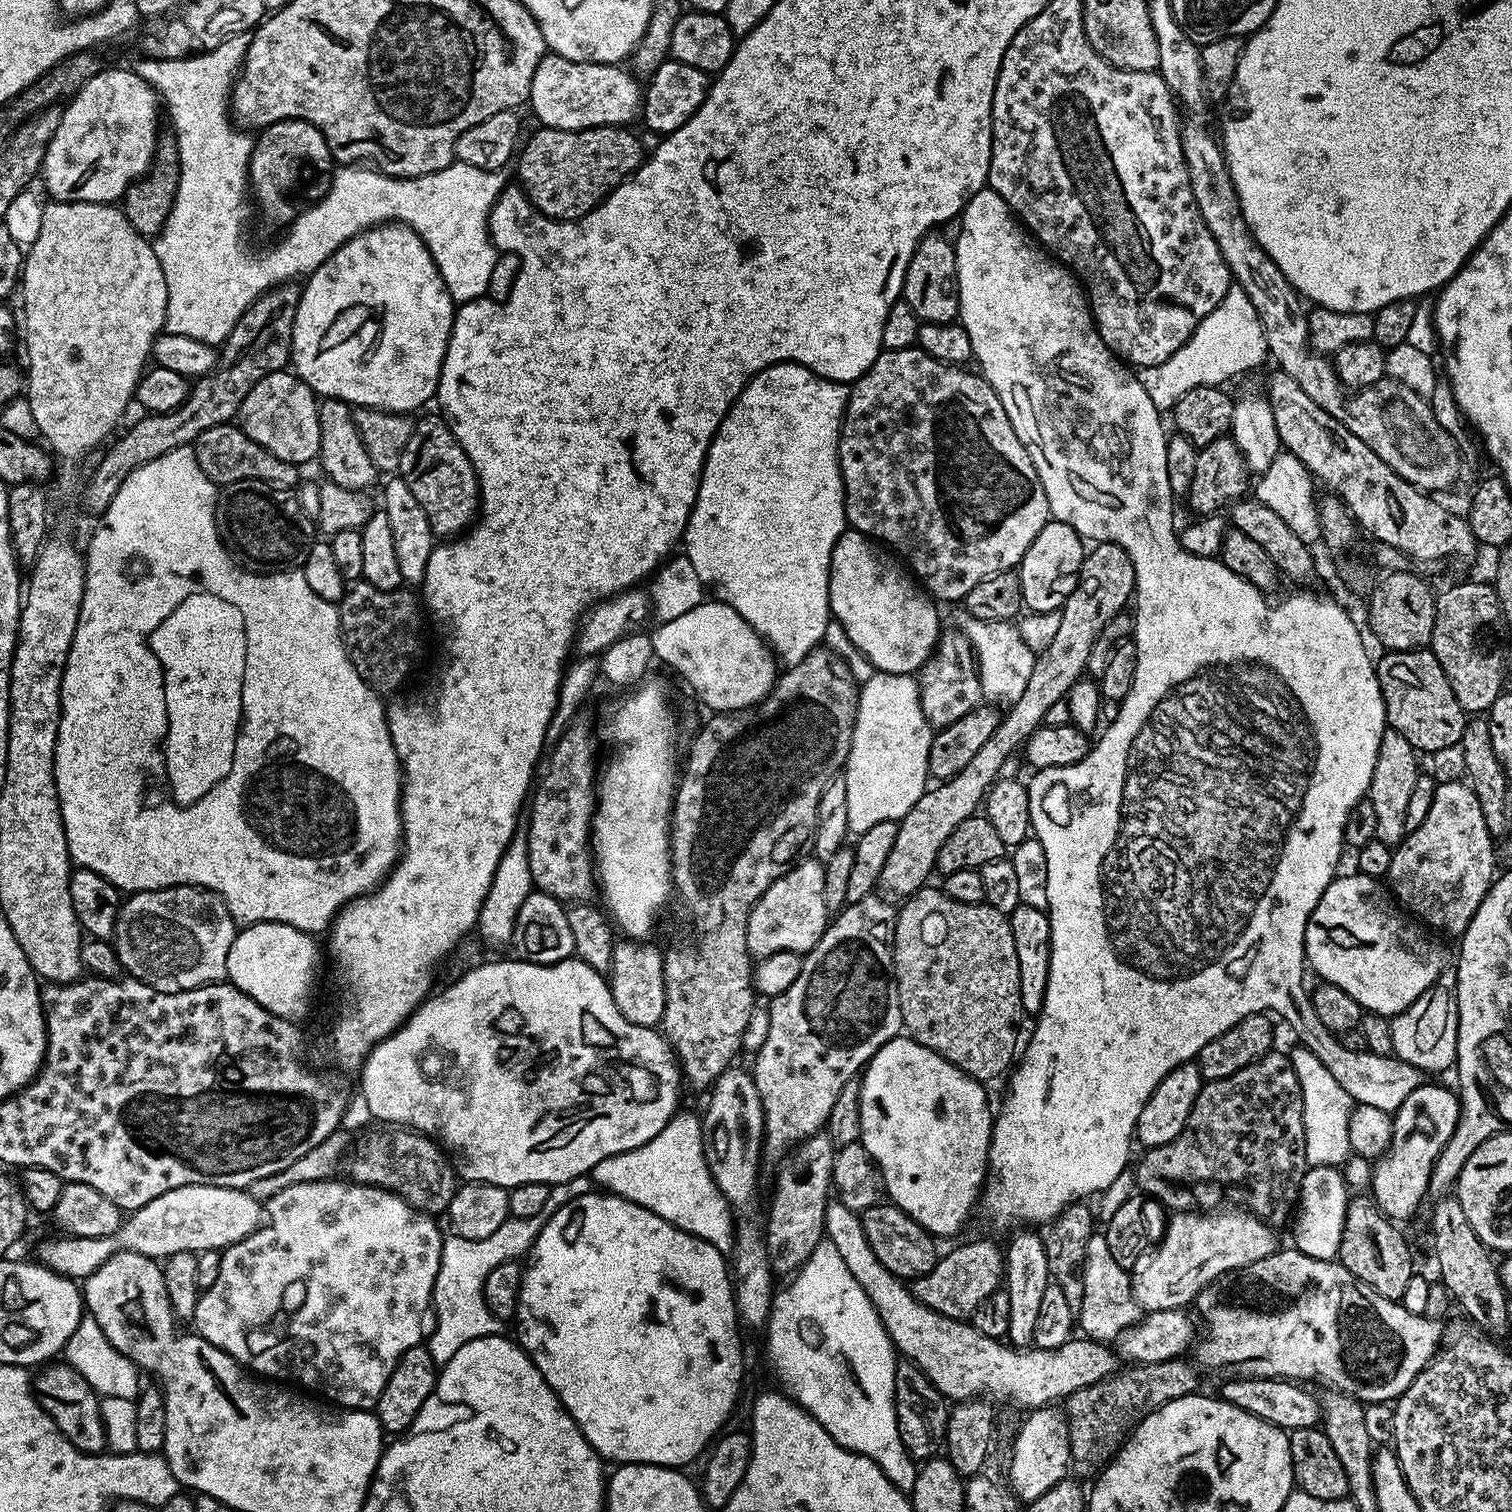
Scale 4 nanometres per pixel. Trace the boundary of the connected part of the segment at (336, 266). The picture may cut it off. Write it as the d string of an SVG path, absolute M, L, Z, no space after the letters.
M393 222L369 228L366 232L359 232L354 238L346 241L330 258L326 258L326 262L322 262L322 266L318 266L313 270L307 277L306 283L308 285L303 285L300 304L293 324L290 364L296 375L311 386L317 397L329 400L344 400L349 406L407 414L415 413L415 408L422 407L428 399L431 401L435 397L436 387L440 381L440 367L444 361L444 355L448 349L448 339L452 333L454 301L442 282L442 274L438 270L430 250L415 230L408 227L407 224Z

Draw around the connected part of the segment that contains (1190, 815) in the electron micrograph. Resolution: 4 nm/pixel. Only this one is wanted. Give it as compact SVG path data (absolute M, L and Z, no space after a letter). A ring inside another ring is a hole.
M985 186L979 192L971 193L960 217L962 234L954 241L955 276L959 284L958 320L964 325L966 334L970 334L975 363L980 363L979 371L998 394L1014 426L1014 434L1018 434L1022 446L1030 454L1034 470L1038 470L1051 519L1070 526L1085 541L1122 546L1122 550L1130 554L1130 562L1134 562L1136 571L1134 639L1138 650L1138 670L1134 670L1134 686L1130 686L1130 694L1119 701L1117 708L1120 709L1112 725L1077 764L1069 768L1033 771L1032 781L1028 780L1026 784L1031 831L1046 856L1047 913L1052 943L1050 974L1044 1007L1035 1017L1036 1029L1028 1045L1025 1048L1023 1045L1014 1071L1007 1077L1008 1093L992 1121L992 1141L988 1147L990 1171L982 1189L982 1208L984 1204L985 1210L1000 1224L1044 1226L1055 1220L1069 1204L1088 1198L1084 1196L1103 1194L1125 1172L1134 1145L1138 1114L1142 1114L1142 1106L1146 1106L1158 1082L1162 1082L1162 1078L1178 1065L1195 1061L1206 1042L1218 1038L1218 1034L1230 1030L1234 1022L1242 1022L1242 1018L1250 1014L1280 1015L1300 1035L1299 1043L1312 1052L1330 1074L1334 1074L1334 1082L1338 1082L1356 1104L1375 1106L1377 1110L1394 1114L1410 1093L1420 1087L1422 1073L1405 1060L1399 1060L1395 1054L1382 1057L1367 1048L1346 1050L1339 1037L1322 1026L1309 989L1304 989L1304 935L1308 919L1314 906L1318 906L1318 898L1322 898L1326 886L1330 886L1337 875L1348 815L1352 807L1368 795L1378 746L1386 731L1384 699L1376 677L1376 666L1373 657L1368 657L1364 649L1364 640L1355 622L1342 605L1332 600L1324 601L1312 592L1296 592L1277 604L1268 604L1269 597L1265 593L1246 582L1246 578L1234 574L1223 560L1195 556L1180 545L1177 529L1172 529L1171 511L1176 494L1168 476L1169 437L1160 421L1161 409L1150 402L1150 394L1146 394L1139 375L1112 352L1106 342L1102 342L1092 319L1088 293L1076 273L1049 255L1029 235L1011 206L993 188ZM1136 488L1152 488L1153 494L1160 496L1160 508L1148 508L1144 516L1140 516L1136 509Z

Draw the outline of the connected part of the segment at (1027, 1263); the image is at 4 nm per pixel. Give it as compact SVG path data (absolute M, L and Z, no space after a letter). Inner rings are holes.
M1016 1230L1008 1240L1003 1253L1004 1271L1002 1290L1010 1294L1010 1330L1006 1337L1009 1345L1027 1348L1034 1338L1034 1325L1038 1322L1038 1309L1050 1283L1050 1266L1046 1262L1044 1238L1036 1230Z

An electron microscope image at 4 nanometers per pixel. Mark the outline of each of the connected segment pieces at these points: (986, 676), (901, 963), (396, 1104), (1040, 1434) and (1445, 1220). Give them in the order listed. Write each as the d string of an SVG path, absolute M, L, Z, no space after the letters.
M949 603L944 610L947 625L964 634L976 653L977 672L979 674L981 695L991 703L1011 705L1022 696L1022 691L1030 680L1031 671L1037 653L1024 642L1015 623L1006 620L984 620L974 618L963 603Z
M925 886L923 888L920 888L915 892L914 895L907 897L907 899L905 899L903 903L901 903L904 905L899 905L896 914L896 927L893 928L890 933L890 947L892 949L892 970L896 977L896 993L898 994L898 998L900 999L900 1009L902 1010L902 1018L904 1019L904 1028L906 1029L907 1035L911 1036L913 1040L918 1041L918 1043L920 1043L922 1046L926 1046L930 1050L934 1050L939 1054L939 1056L950 1061L950 1063L958 1065L961 1070L963 1070L963 1072L967 1074L967 1076L972 1076L973 1078L981 1082L989 1082L988 1080L994 1079L995 1076L1002 1075L1001 1077L1003 1077L1005 1073L1007 1073L1009 1069L1013 1067L1014 1061L1018 1056L1018 1044L1016 1048L1016 1023L1019 1022L1020 1016L1022 1017L1022 1009L1020 1006L1020 991L1018 990L1018 954L1014 950L1014 930L1010 930L1010 922L1008 921L1007 915L1005 915L1005 913L999 912L998 910L994 910L986 902L983 904L963 904L962 902L954 902L954 898L950 898L939 887L932 887L933 886Z
M569 958L557 964L531 964L529 960L511 959L480 964L470 969L465 976L458 977L449 988L429 995L400 1025L400 1029L376 1045L364 1060L364 1066L358 1073L360 1088L364 1091L364 1104L370 1115L385 1120L388 1123L385 1125L403 1126L411 1128L413 1132L434 1137L450 1157L457 1177L465 1181L493 1184L509 1190L526 1182L542 1182L549 1186L565 1184L567 1180L588 1176L592 1168L602 1162L602 1158L634 1150L650 1142L654 1134L663 1130L681 1107L682 1073L676 1053L663 1035L656 1028L638 1026L622 1018L618 1006L614 1006L607 979L586 962Z
M1047 1406L1033 1408L1027 1413L1024 1425L1016 1432L1016 1441L1012 1444L1012 1461L1006 1464L1006 1482L1012 1487L1012 1492L1021 1502L1027 1502L1034 1498L1042 1498L1050 1486L1054 1486L1059 1480L1069 1475L1072 1455L1070 1454L1070 1438L1068 1437L1068 1418L1059 1407Z
M1440 1198L1430 1220L1432 1246L1443 1284L1456 1298L1459 1306L1483 1333L1501 1338L1510 1330L1508 1294L1501 1286L1499 1267L1491 1251L1482 1244L1470 1224L1461 1204L1455 1198Z

